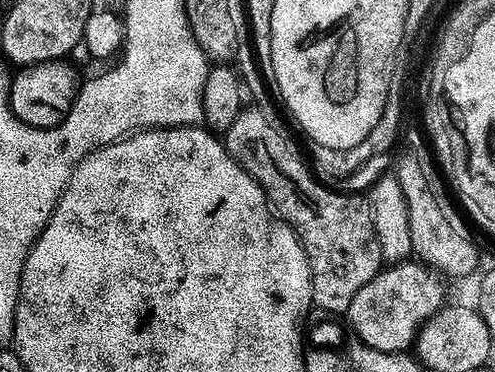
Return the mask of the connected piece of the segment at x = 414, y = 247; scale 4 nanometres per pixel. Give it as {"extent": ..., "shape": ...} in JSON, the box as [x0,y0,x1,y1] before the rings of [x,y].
{"extent":[393,131,479,279],"shape":[[[419,131],[408,133],[407,148],[400,153],[399,164],[393,168],[393,174],[401,185],[401,193],[407,206],[411,250],[416,256],[419,254],[418,258],[440,276],[452,275],[455,279],[463,279],[466,275],[474,273],[475,266],[479,263],[479,251],[471,240],[472,228],[468,220],[457,210],[449,191],[447,196],[447,191],[439,180],[439,171],[435,168],[436,160],[425,142],[424,132]]]}

